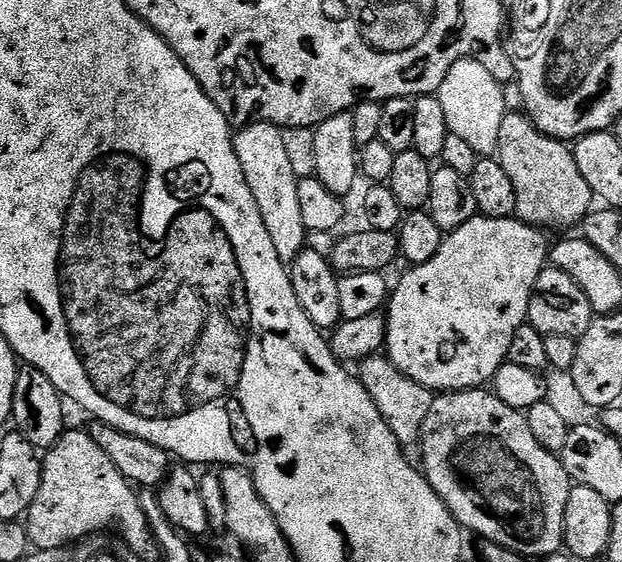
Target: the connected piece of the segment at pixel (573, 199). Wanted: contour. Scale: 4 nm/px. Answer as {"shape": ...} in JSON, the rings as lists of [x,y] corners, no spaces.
{"shape":[[[523,112],[505,113],[502,127],[498,127],[496,153],[502,171],[506,171],[510,183],[514,183],[517,221],[551,231],[563,225],[579,226],[593,208],[590,183],[586,183],[582,171],[578,171],[575,152],[565,142],[542,135]]]}

